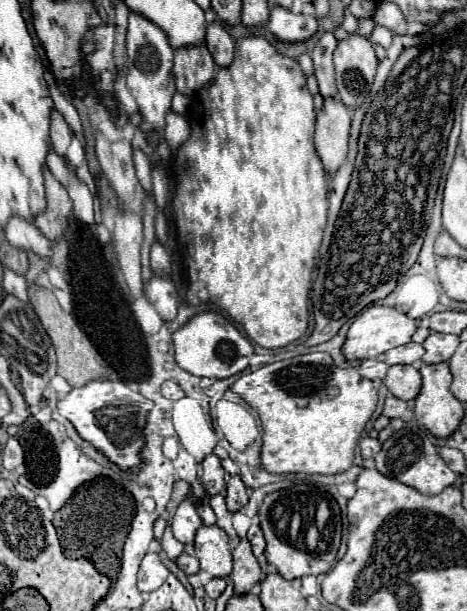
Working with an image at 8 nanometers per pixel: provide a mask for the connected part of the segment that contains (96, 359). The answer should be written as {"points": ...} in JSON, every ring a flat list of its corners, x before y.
{"points":[[31,285,29,287,29,301,31,301,37,317,41,319,45,331,49,333,49,337,53,341,53,347,55,347,55,353,57,353,57,373,63,379,67,379,67,383,71,387,83,387,83,383,89,383,93,379,111,377,111,367,107,365,107,361,99,355,95,345,89,341,89,337,79,329,77,321,61,309,53,291,49,291,45,287,39,287,39,285]]}

